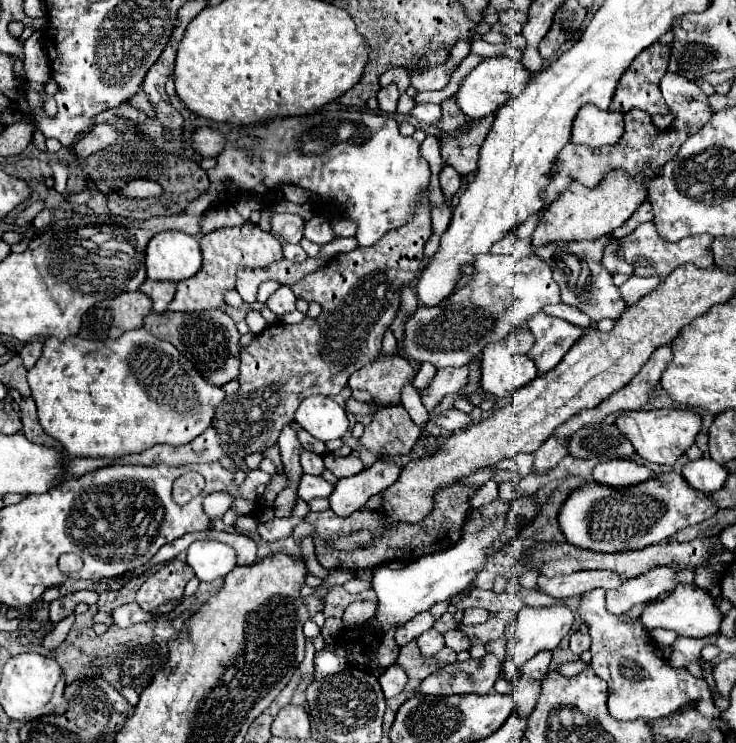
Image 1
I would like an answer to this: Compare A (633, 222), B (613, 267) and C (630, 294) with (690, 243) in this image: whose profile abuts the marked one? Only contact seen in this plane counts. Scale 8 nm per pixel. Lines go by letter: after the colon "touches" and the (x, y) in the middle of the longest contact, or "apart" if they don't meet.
A: touches (636, 228)
B: touches (624, 259)
C: touches (648, 276)

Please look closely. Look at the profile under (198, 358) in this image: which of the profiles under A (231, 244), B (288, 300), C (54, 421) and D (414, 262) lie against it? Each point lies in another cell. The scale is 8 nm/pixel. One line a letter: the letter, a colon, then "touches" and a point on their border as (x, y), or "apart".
A: touches (194, 311)
B: apart
C: touches (183, 355)
D: touches (239, 362)

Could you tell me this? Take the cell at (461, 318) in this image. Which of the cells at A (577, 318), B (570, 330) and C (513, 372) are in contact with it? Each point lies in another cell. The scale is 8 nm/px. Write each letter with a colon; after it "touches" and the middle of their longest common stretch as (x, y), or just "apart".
A: touches (549, 304)
B: touches (533, 316)
C: touches (482, 349)

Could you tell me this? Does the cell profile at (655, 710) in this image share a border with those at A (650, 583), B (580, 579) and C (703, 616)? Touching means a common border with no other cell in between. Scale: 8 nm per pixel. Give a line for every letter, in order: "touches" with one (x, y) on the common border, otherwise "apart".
A: touches (606, 607)
B: touches (592, 589)
C: touches (642, 625)

